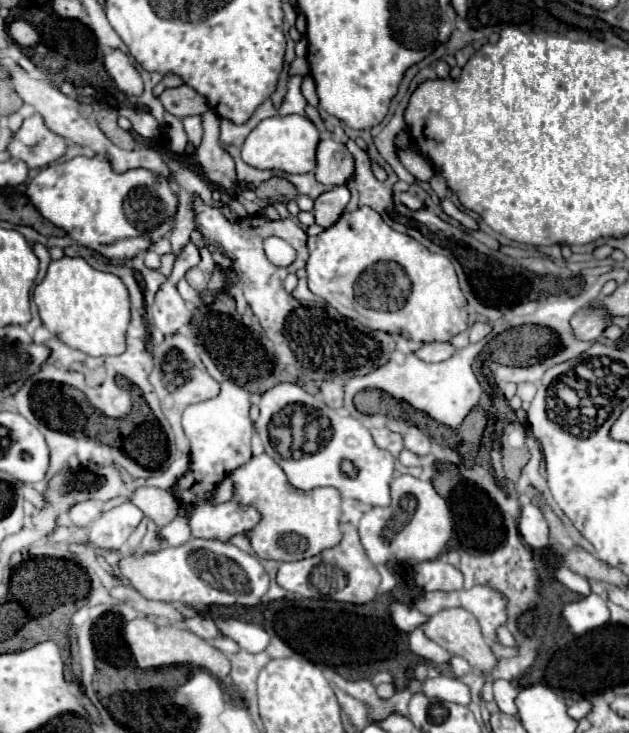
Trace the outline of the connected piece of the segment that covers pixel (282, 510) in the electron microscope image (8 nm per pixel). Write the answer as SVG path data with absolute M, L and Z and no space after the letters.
M254 456L248 464L236 468L230 474L238 500L246 506L254 506L262 512L260 524L250 530L246 536L252 540L252 548L260 558L266 560L304 560L320 554L326 548L332 548L340 542L340 492L336 488L314 488L314 490L296 490L284 470L268 456Z

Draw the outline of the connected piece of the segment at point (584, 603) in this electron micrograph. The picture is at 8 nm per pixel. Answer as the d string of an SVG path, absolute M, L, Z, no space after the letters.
M590 594L578 602L570 602L562 608L562 618L568 630L576 636L582 636L594 628L604 626L610 620L610 610L606 600L598 594Z

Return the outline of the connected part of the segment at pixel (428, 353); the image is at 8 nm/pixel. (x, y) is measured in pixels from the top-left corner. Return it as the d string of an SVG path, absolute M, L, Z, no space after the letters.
M432 342L432 344L424 344L414 354L424 362L442 362L454 354L454 348L448 342Z

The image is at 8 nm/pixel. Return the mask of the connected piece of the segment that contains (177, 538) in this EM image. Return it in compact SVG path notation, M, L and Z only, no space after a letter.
M180 508L180 514L162 528L162 536L170 546L184 546L190 540L190 530L188 530L188 512Z

